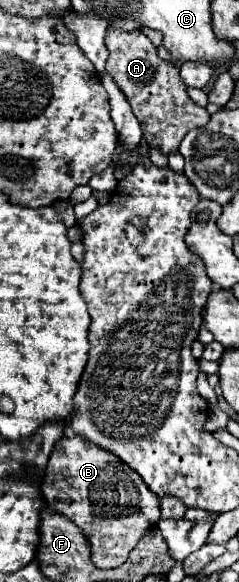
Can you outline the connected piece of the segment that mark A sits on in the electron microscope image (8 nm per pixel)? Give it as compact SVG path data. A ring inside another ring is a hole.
M107 28L105 46L109 50L107 72L115 78L117 86L127 96L135 118L143 128L143 136L149 148L159 148L163 154L177 152L179 142L185 138L189 130L201 128L209 122L209 112L197 106L185 92L185 82L179 76L179 66L175 62L167 62L159 58L157 48L151 40L141 32L125 32Z

